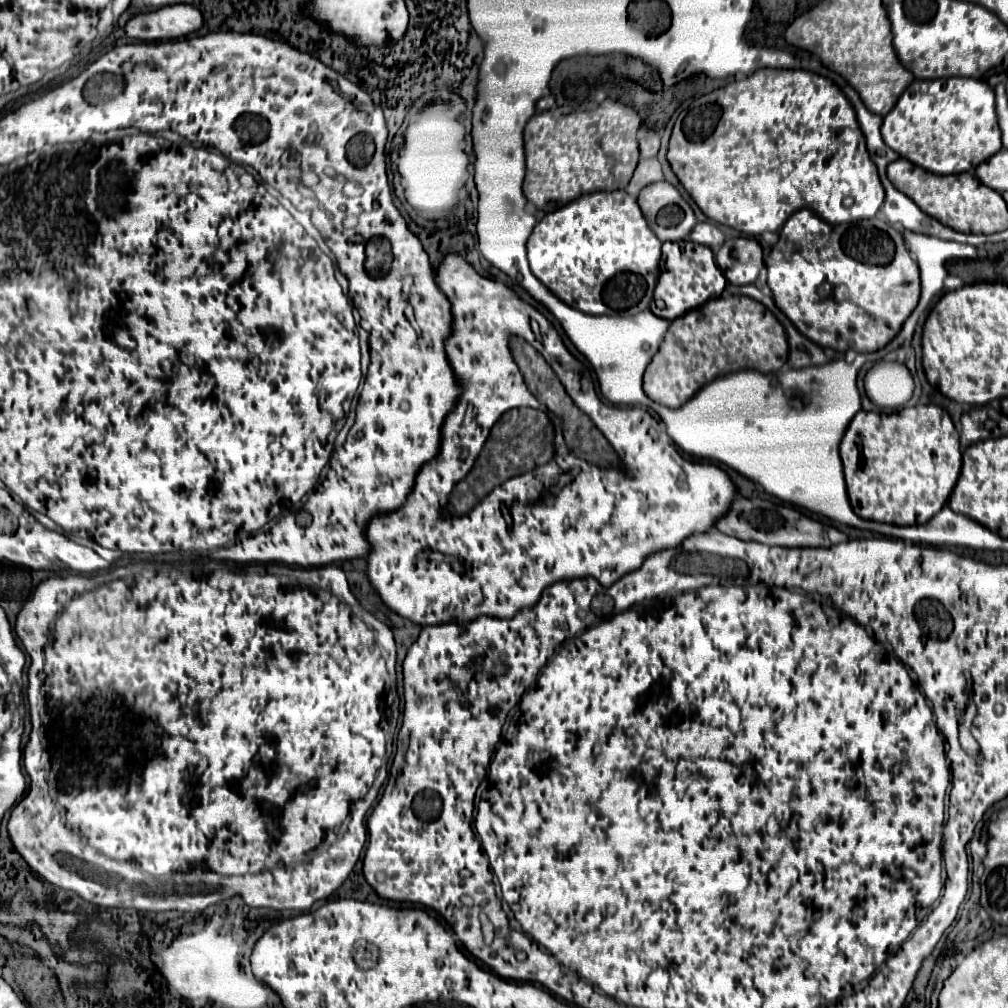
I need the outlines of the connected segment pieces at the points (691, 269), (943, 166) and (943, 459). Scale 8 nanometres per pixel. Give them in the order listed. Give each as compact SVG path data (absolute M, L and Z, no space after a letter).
M680 241L680 243L664 243L662 245L662 273L654 291L654 299L656 303L664 303L662 309L662 319L676 319L680 315L684 315L690 309L696 309L698 305L706 303L712 297L718 297L724 287L726 287L726 277L720 271L720 267L716 267L714 255L708 247L700 247L698 243L692 241Z
M948 77L948 79L926 79L926 81L914 81L910 87L902 93L896 107L884 117L882 123L882 137L888 147L892 147L900 157L910 159L914 165L938 173L938 175L950 175L950 173L964 173L972 167L978 167L992 155L996 155L1002 149L1000 141L1000 127L996 119L996 95L994 89L982 81L972 77Z
M920 403L892 415L860 411L842 437L840 457L856 515L892 525L932 519L946 505L962 467L960 435L948 411Z

